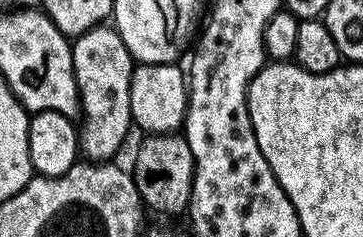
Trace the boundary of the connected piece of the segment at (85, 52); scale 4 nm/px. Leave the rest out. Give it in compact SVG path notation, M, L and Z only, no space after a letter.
M111 24L97 25L78 35L71 42L71 55L81 107L79 149L82 157L92 163L106 162L114 159L133 126L129 108L129 84L136 63L129 48L125 48L125 40L121 40L119 31Z

